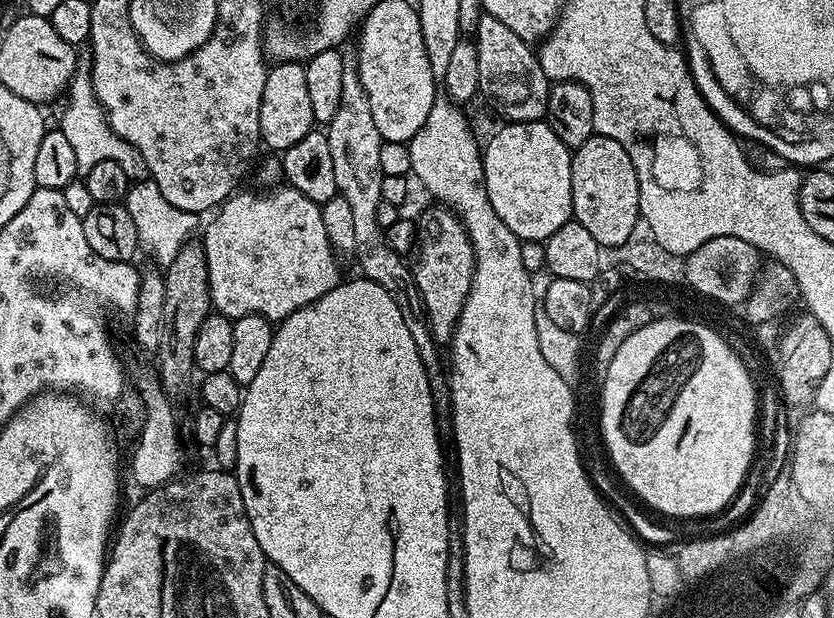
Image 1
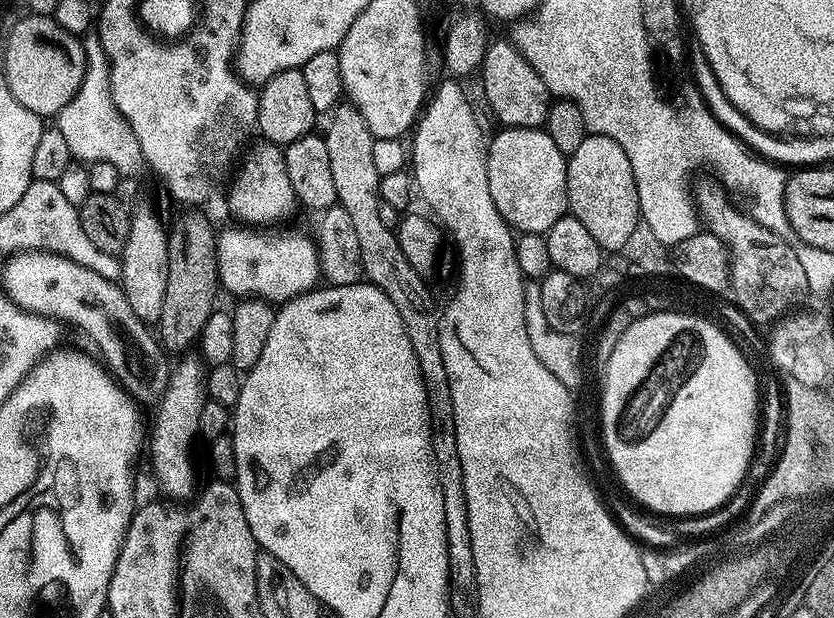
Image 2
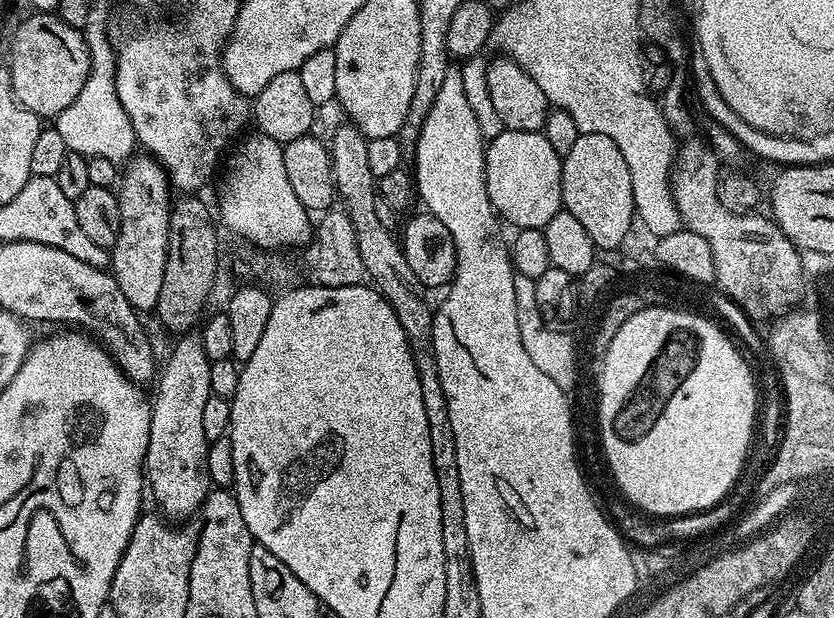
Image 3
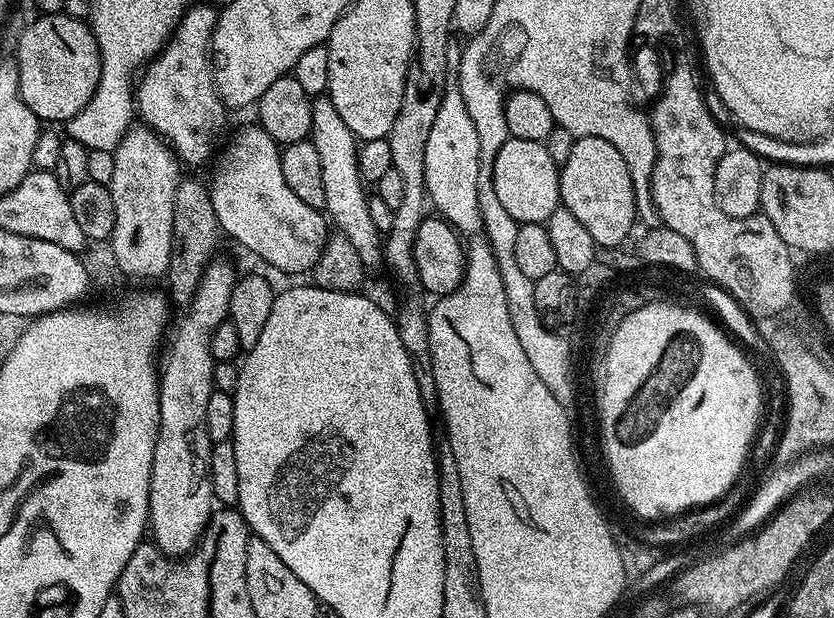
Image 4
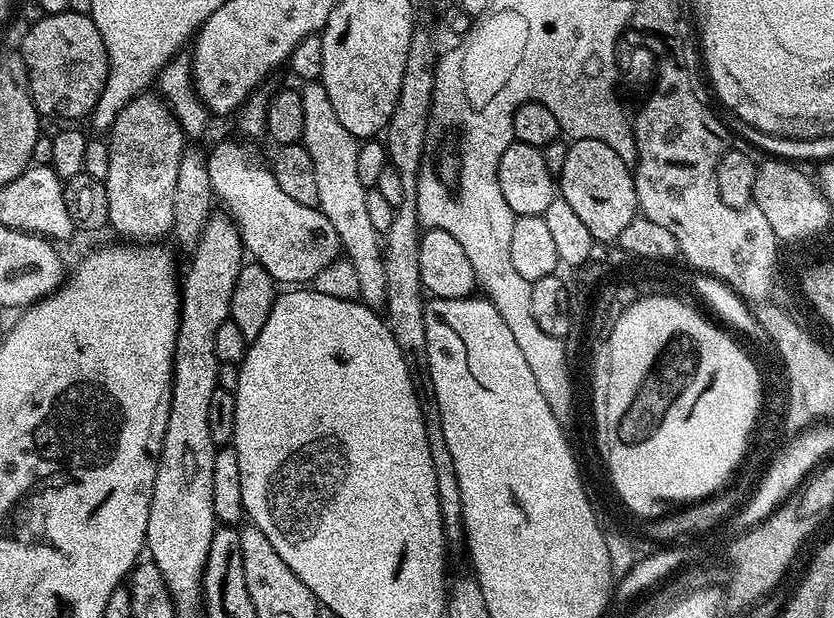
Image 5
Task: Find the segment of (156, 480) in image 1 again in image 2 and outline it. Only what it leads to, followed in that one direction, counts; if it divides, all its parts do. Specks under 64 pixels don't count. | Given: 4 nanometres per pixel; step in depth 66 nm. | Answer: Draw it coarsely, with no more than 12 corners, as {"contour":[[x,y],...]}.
{"contour":[[21,252],[9,299],[77,324],[137,405],[169,357],[119,283],[57,252]]}

